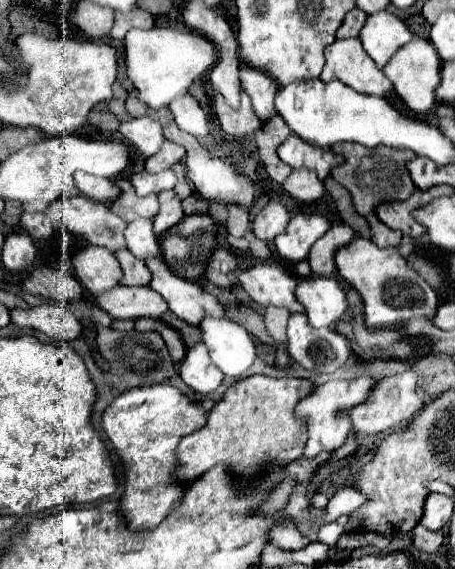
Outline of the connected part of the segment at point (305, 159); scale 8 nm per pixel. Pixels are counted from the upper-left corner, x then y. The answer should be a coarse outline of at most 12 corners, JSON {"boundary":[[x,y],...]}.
{"boundary":[[294,133],[278,147],[290,167],[320,179],[338,165],[330,149],[312,147]]}

